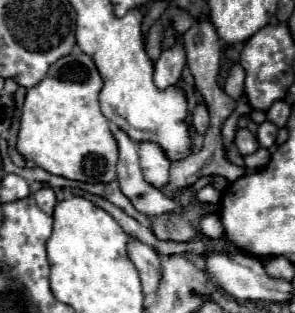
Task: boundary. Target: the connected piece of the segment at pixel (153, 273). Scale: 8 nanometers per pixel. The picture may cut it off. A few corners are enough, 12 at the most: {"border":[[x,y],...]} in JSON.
{"border":[[130,236],[128,256],[140,272],[144,294],[160,280],[152,246]]}

